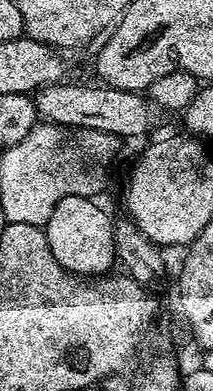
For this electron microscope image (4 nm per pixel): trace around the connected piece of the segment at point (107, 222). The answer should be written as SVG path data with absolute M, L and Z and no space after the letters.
M79 194L68 196L56 204L52 216L44 227L46 240L52 256L67 273L75 276L106 276L115 265L114 225L94 198L85 198Z

